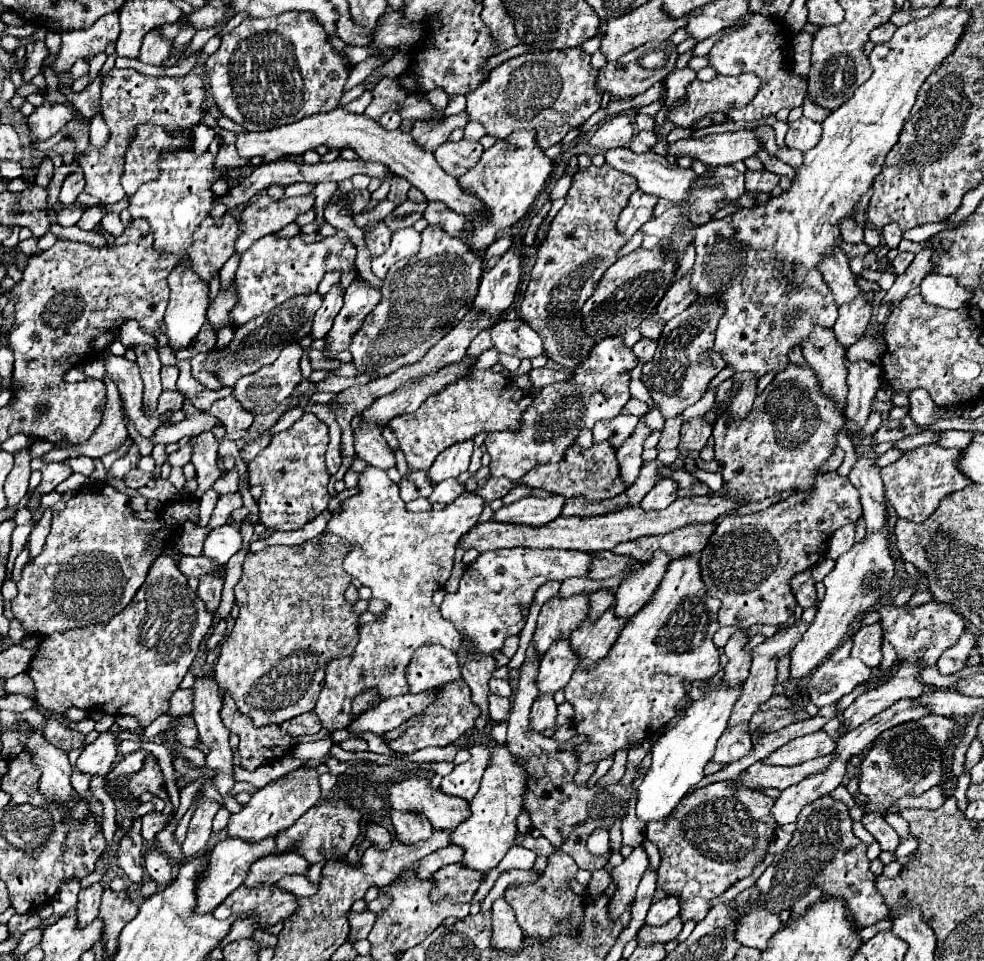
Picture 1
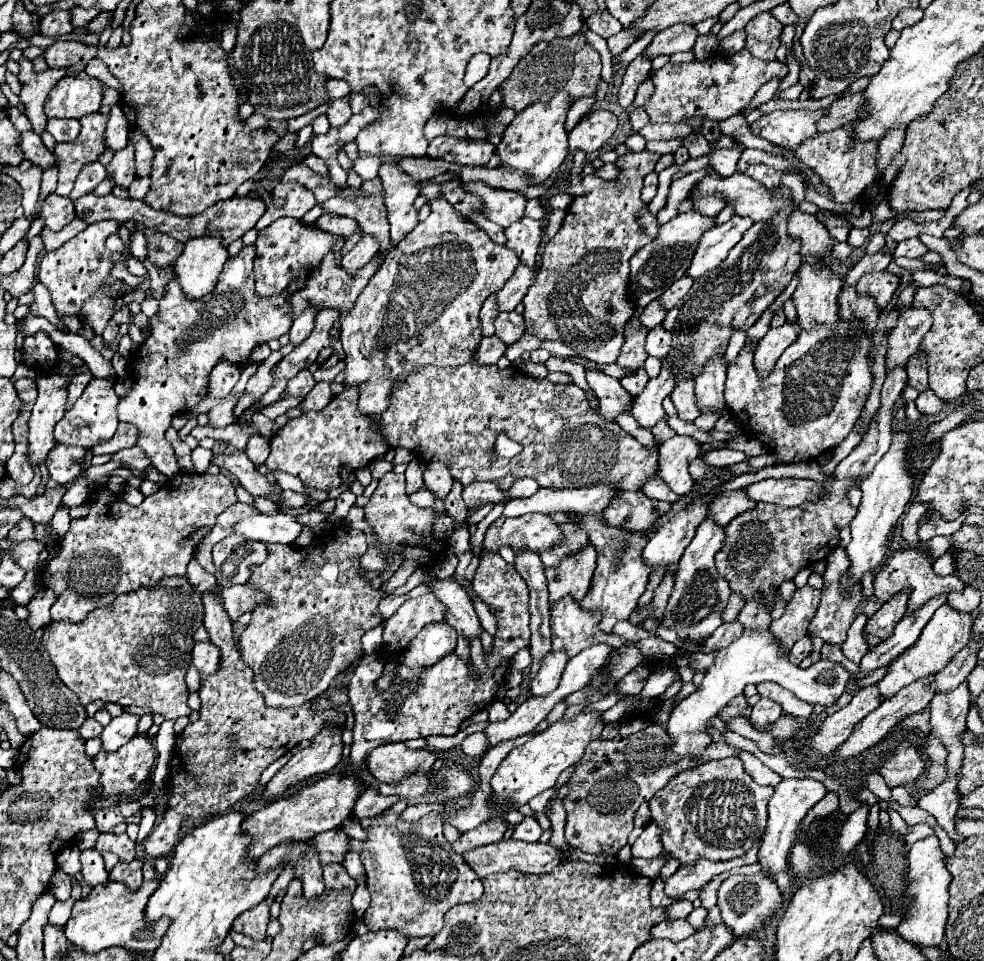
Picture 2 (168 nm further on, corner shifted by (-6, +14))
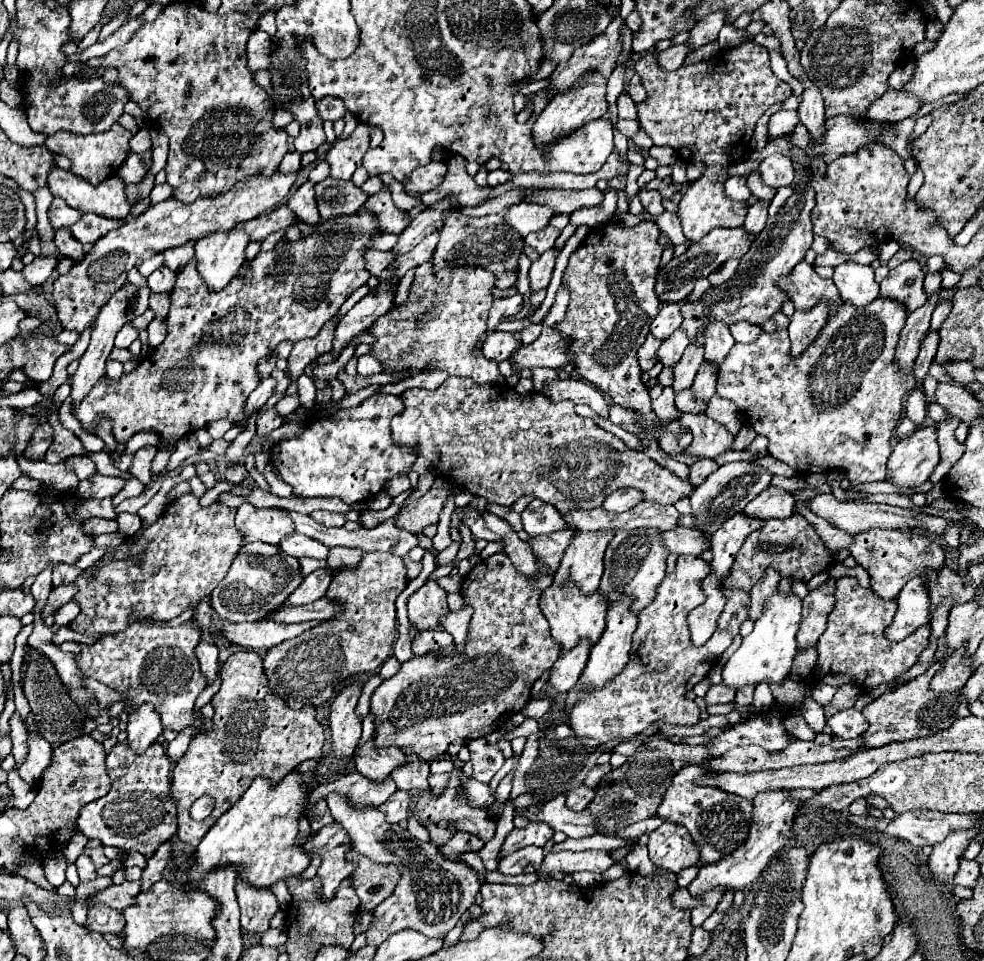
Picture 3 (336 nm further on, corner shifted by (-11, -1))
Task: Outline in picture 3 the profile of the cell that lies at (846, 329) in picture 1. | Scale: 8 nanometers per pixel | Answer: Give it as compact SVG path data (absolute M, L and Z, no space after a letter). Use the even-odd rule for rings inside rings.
M910 259L892 269L890 275L880 283L880 293L882 297L892 297L904 303L908 311L922 307L928 295L924 291L924 269L920 261Z

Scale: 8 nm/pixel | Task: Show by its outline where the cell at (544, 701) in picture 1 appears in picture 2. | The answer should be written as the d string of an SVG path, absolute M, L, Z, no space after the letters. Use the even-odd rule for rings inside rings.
M551 652L551 656L547 656L547 660L543 660L543 668L531 682L531 694L545 696L545 694L553 692L563 676L565 666L567 666L565 652Z

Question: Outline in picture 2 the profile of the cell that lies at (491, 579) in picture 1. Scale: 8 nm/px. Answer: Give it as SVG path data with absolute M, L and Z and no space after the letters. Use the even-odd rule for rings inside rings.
M525 514L519 518L501 516L495 520L483 540L485 552L499 552L501 546L511 546L515 554L523 550L543 554L565 542L559 524L551 516L543 514Z

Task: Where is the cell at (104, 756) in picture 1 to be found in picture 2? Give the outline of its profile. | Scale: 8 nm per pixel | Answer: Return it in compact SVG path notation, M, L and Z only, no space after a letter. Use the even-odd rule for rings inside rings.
M129 712L113 718L101 732L101 742L103 742L103 750L107 752L115 752L117 748L121 748L123 744L127 744L135 734L137 734L137 722L139 716L133 716Z

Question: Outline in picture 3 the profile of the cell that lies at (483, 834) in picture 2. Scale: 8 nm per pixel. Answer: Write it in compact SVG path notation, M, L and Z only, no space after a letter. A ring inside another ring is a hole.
M534 821L534 823L528 823L526 827L522 829L512 829L512 833L506 837L504 845L502 845L502 851L500 851L500 857L506 857L522 847L528 847L528 845L536 845L536 847L544 847L548 843L548 839L552 839L554 835L554 829L544 823L544 821Z

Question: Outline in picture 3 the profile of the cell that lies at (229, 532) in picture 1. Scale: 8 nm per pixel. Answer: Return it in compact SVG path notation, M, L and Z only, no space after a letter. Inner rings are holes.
M288 535L282 543L280 543L280 549L286 553L286 555L292 555L292 557L312 557L312 559L326 559L328 557L328 547L324 547L320 541L316 539L310 539L306 535Z

